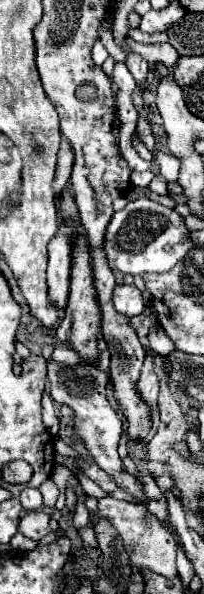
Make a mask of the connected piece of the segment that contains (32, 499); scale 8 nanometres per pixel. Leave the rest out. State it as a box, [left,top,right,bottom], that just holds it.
[19,487,43,511]

